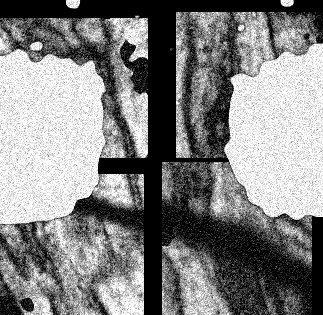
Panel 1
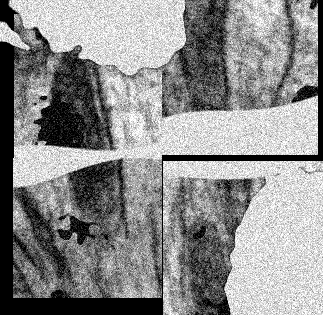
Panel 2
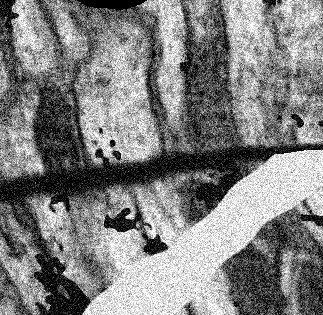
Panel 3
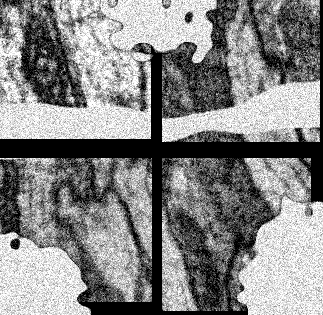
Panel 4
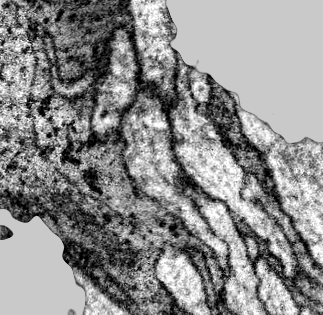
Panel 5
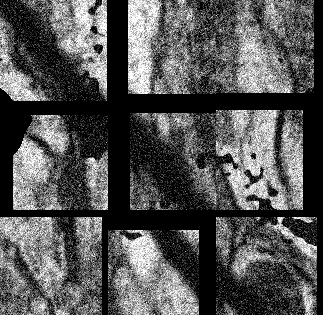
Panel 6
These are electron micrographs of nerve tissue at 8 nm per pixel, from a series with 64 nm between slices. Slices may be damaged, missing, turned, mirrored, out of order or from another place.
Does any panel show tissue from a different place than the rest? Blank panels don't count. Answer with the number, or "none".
5

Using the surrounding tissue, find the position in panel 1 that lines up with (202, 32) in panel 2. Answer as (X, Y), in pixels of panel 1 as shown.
(213, 101)

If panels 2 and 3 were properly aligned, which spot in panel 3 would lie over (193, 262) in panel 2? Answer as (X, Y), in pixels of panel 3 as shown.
(193, 212)

